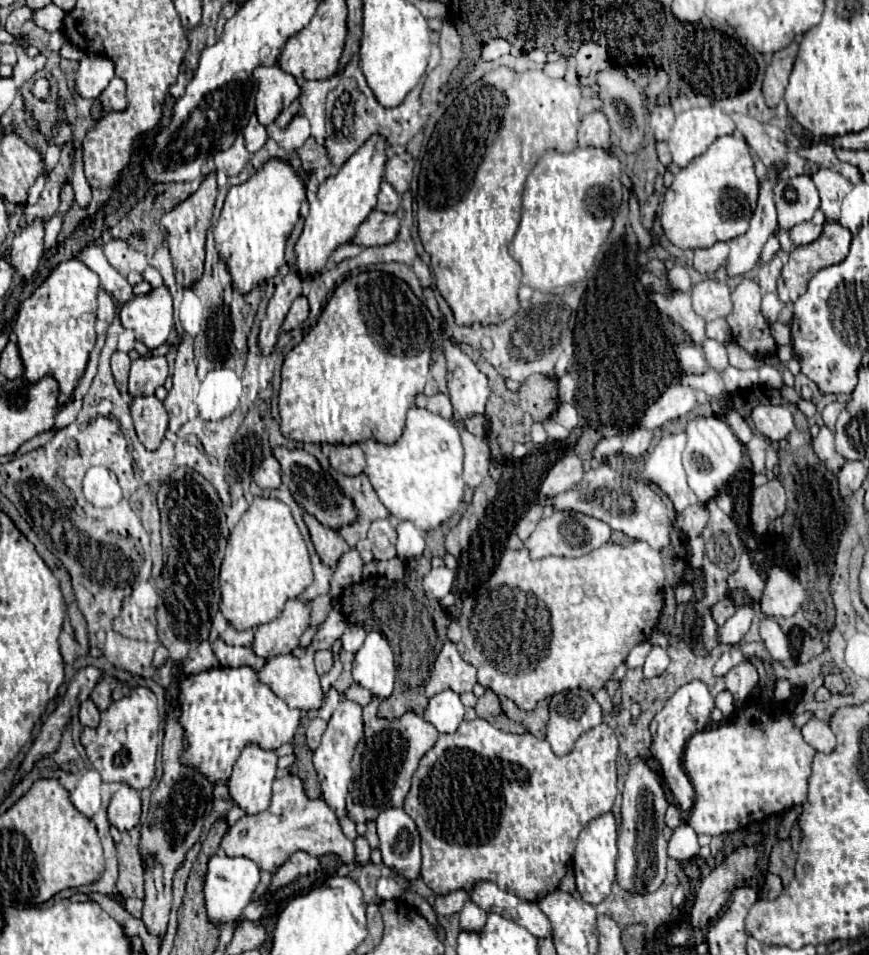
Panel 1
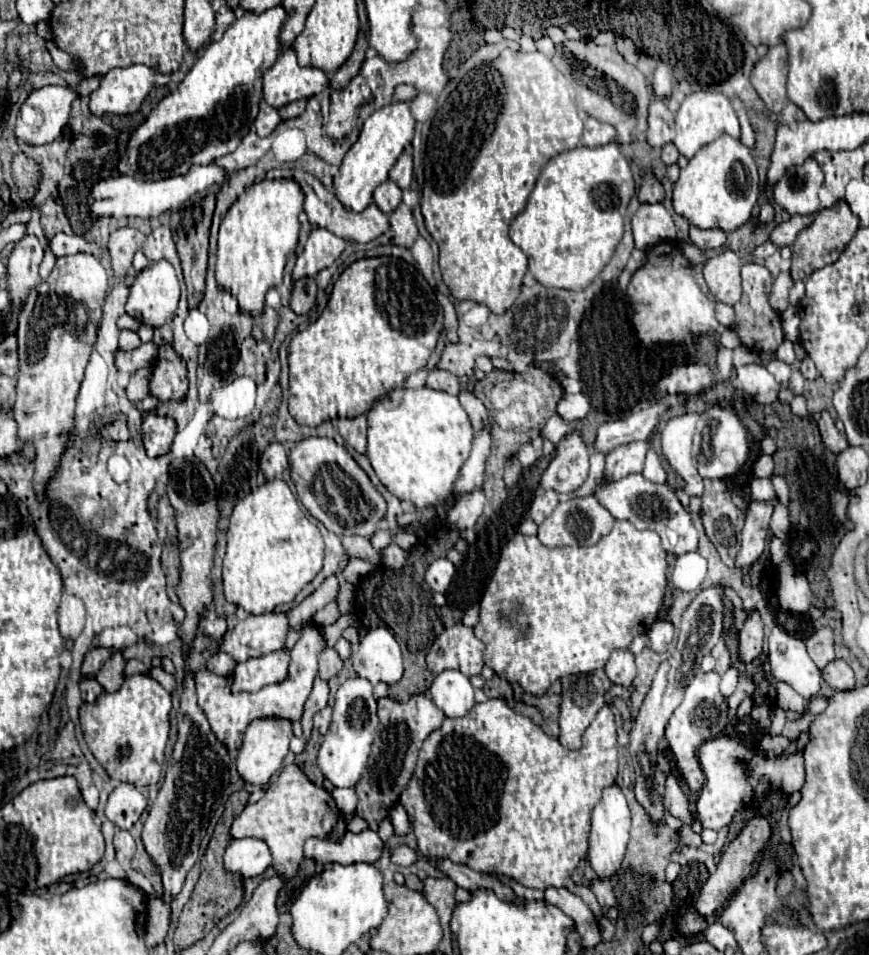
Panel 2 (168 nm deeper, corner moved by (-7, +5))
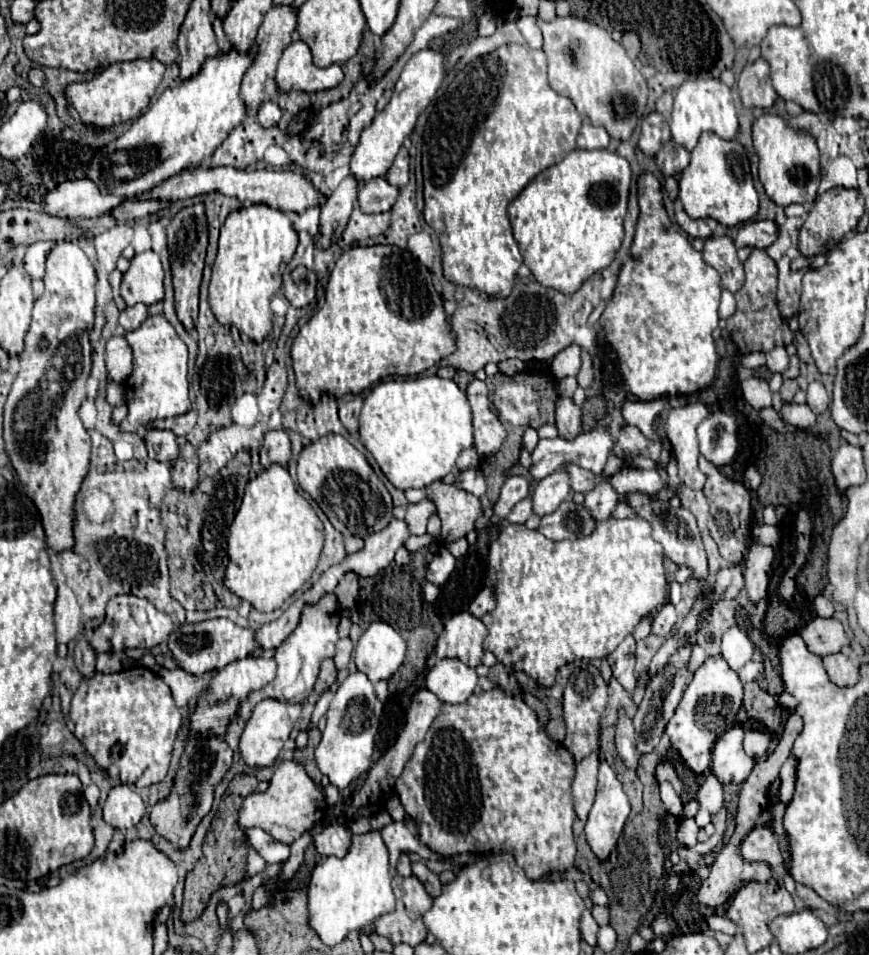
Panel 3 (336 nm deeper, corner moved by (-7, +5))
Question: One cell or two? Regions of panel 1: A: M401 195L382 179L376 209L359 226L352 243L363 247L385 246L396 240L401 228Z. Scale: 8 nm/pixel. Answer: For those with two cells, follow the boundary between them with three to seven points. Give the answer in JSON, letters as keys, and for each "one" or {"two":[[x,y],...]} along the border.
{"A":{"two":[[375,209],[386,213],[400,212]]}}

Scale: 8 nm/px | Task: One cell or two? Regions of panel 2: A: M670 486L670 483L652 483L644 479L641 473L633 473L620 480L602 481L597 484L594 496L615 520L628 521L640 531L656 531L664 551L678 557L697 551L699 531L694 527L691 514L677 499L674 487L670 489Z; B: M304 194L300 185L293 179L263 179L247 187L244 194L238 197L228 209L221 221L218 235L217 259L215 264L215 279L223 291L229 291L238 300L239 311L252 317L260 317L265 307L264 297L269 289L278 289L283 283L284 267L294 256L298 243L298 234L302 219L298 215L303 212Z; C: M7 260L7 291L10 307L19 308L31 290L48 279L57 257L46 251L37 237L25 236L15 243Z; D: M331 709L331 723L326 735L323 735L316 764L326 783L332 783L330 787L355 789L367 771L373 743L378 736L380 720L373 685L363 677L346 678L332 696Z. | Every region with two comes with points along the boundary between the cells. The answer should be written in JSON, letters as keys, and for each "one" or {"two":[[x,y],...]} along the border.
{"A":"one","B":"one","C":{"two":[[46,251],[38,268],[41,281]]},"D":"one"}

